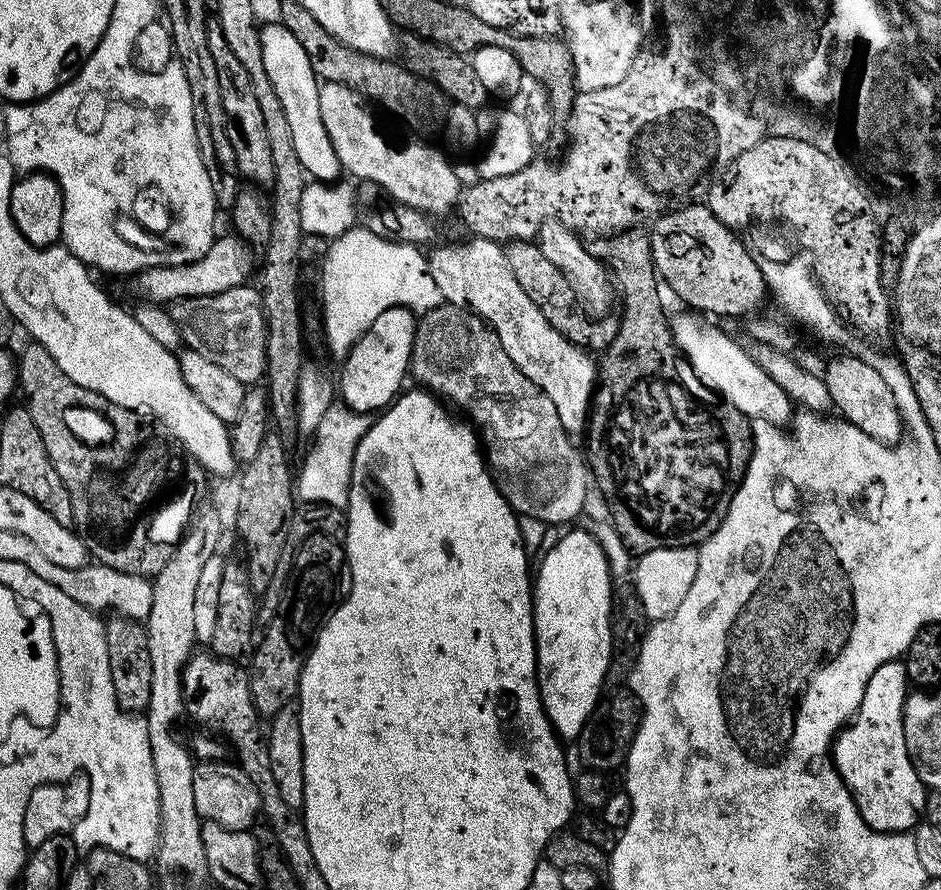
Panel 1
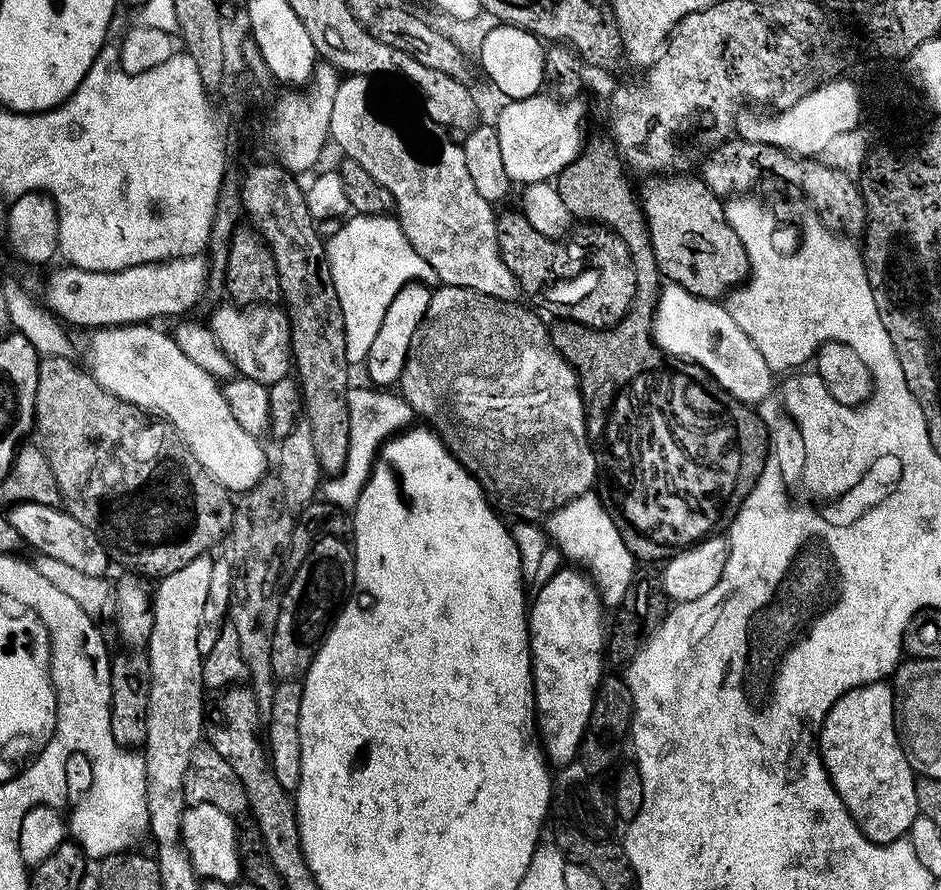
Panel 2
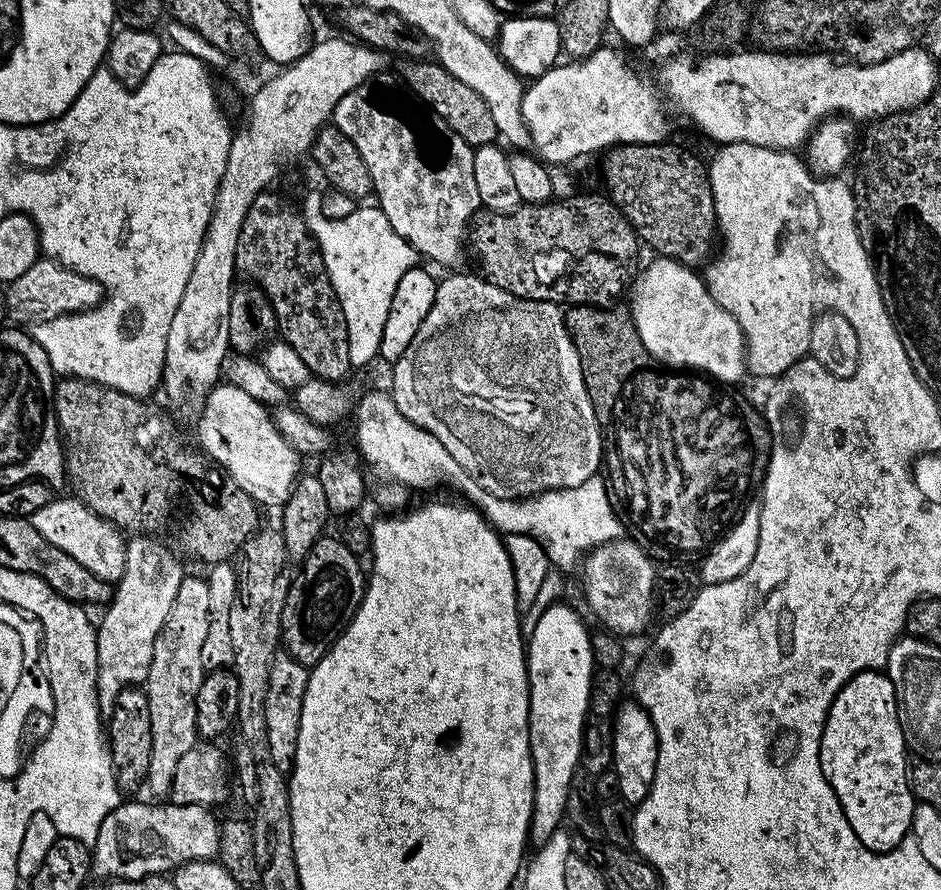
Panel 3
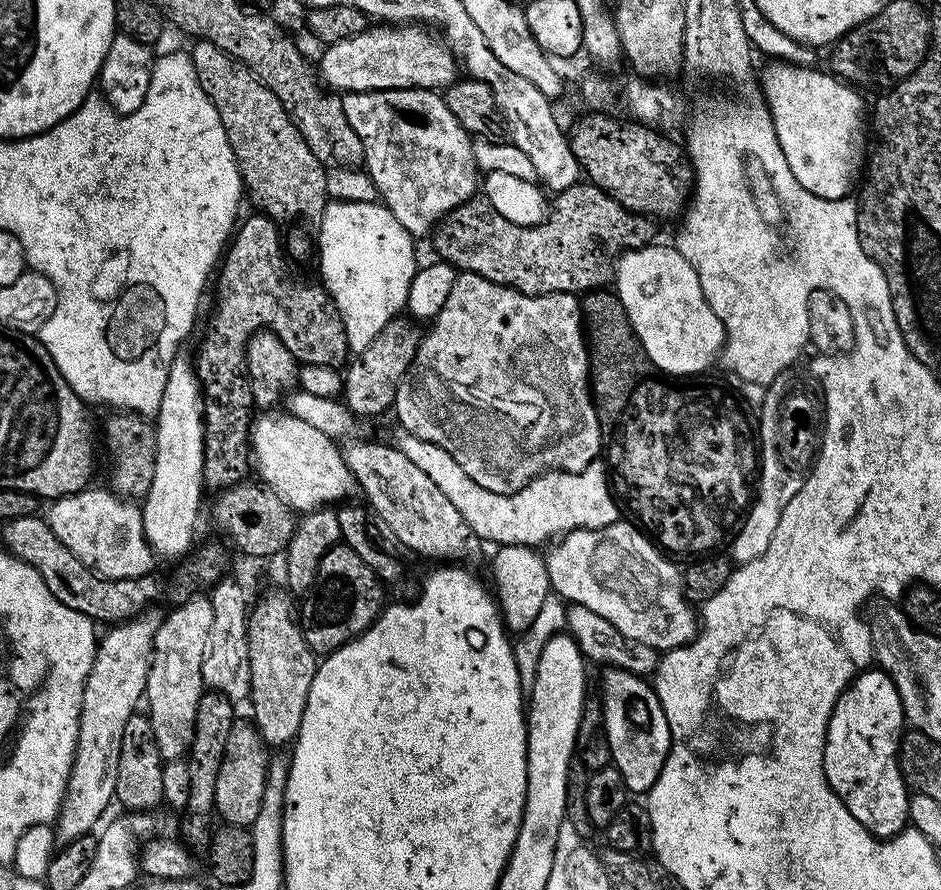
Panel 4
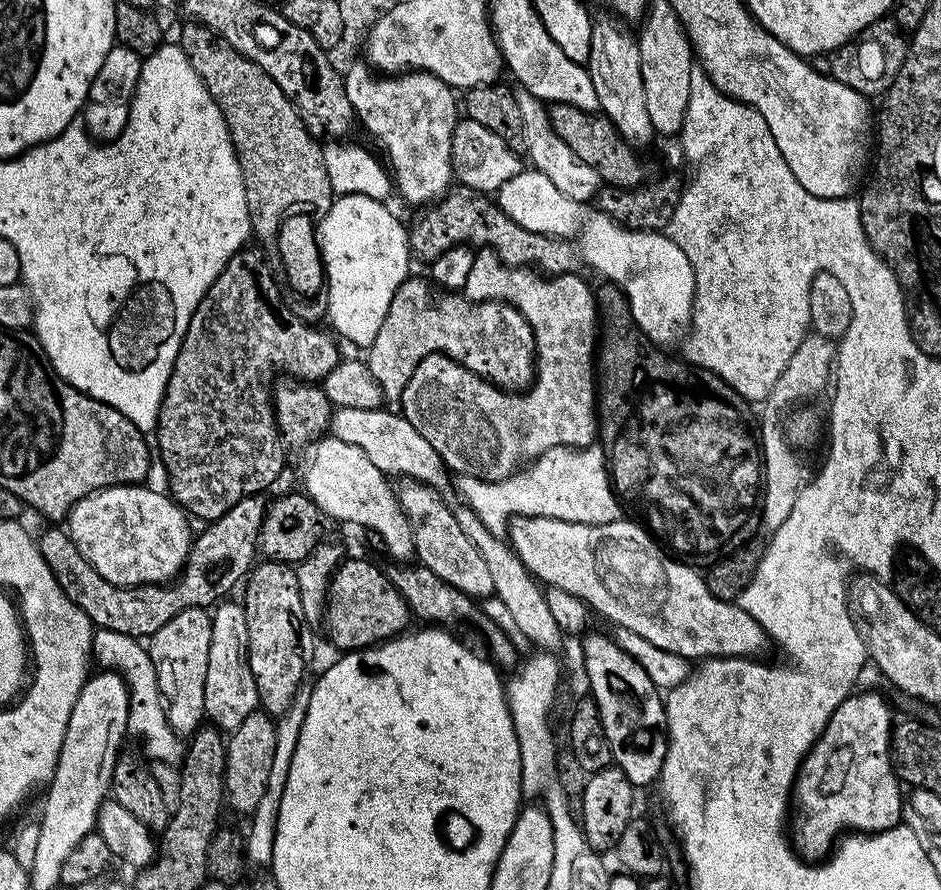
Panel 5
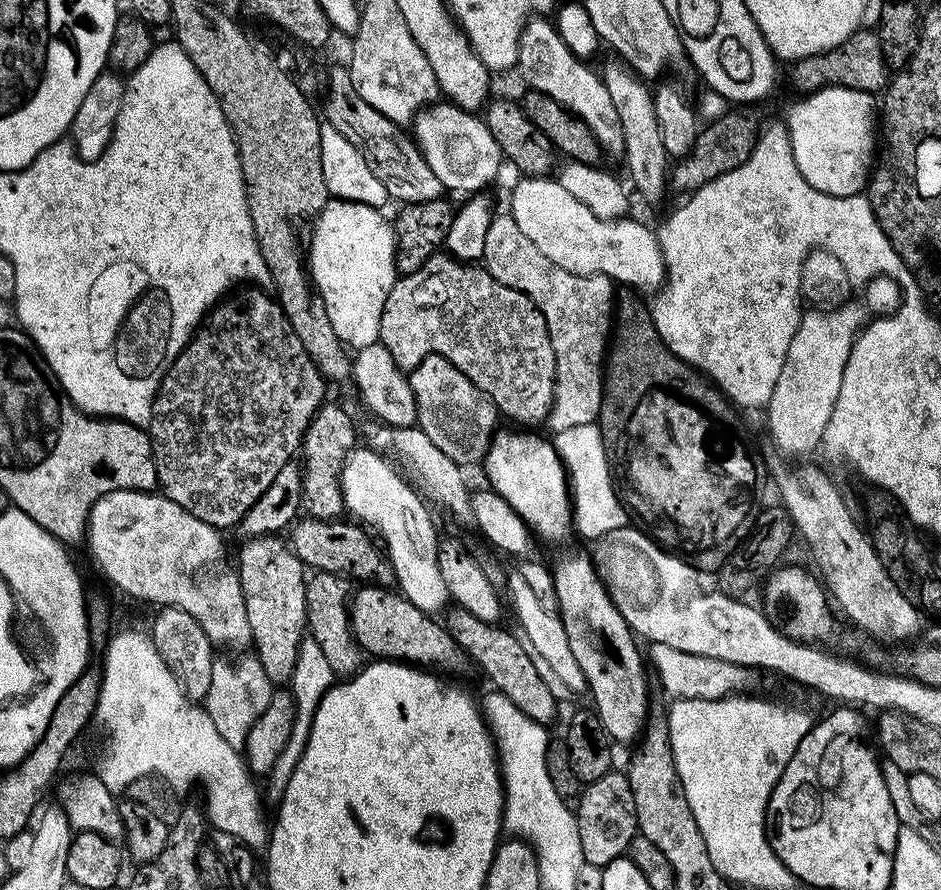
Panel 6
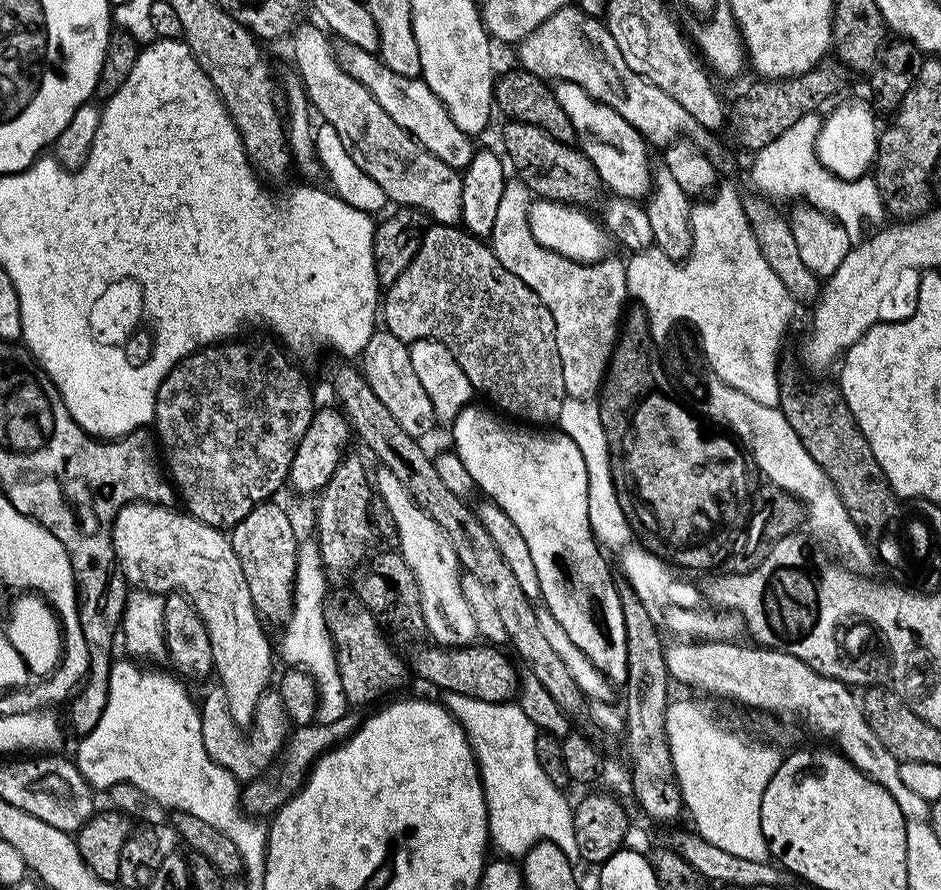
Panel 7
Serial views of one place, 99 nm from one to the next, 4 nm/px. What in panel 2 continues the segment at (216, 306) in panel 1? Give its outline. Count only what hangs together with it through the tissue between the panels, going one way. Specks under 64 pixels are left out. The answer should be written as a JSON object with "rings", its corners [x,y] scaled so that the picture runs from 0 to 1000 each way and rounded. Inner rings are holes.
{"rings":[[[238,339],[235,346],[226,348],[223,367],[232,389],[238,394],[240,402],[244,402],[248,415],[258,426],[282,434],[307,426],[308,415],[312,409],[310,371],[306,367],[306,352],[301,345],[271,342],[257,346],[245,339]]]}

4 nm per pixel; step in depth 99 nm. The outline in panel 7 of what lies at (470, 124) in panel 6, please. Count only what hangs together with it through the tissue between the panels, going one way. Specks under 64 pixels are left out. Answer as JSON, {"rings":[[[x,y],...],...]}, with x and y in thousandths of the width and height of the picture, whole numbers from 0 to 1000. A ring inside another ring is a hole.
{"rings":[[[369,47],[362,48],[356,55],[356,61],[363,79],[378,88],[401,111],[402,118],[419,133],[419,137],[461,178],[486,191],[496,189],[504,170],[503,154],[496,153],[482,139],[482,133],[478,133],[474,119],[461,106],[461,101],[453,97],[451,89],[423,83],[411,76],[400,58],[390,58]]]}

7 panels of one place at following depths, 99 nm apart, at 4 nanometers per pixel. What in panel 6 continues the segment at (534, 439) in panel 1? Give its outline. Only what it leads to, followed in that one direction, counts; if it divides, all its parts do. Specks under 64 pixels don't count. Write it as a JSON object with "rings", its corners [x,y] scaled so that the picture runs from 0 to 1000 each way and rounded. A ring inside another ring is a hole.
{"rings":[[[542,240],[524,242],[523,253],[516,263],[516,281],[512,297],[529,317],[556,326],[580,357],[584,384],[589,384],[591,403],[591,437],[587,464],[580,473],[581,480],[587,480],[586,484],[593,487],[610,479],[630,475],[638,465],[638,453],[642,442],[644,392],[647,390],[648,374],[652,367],[652,317],[646,310],[634,306],[615,310],[606,303],[597,303],[597,299],[589,299],[589,294],[584,294],[584,290],[580,290],[580,285],[576,285],[576,281],[572,281],[572,276],[567,276],[567,272],[563,272],[563,267],[555,263],[555,258],[550,258]],[[454,400],[434,422],[442,448],[442,476],[482,520],[509,522],[528,484],[529,464],[516,445],[474,402]]]}

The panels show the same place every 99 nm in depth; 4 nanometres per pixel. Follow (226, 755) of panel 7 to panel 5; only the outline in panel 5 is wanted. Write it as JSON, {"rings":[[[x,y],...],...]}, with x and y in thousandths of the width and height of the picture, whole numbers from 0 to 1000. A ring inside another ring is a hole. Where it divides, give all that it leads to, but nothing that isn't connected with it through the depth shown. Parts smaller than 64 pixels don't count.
{"rings":[[[235,676],[228,680],[227,687],[224,689],[225,694],[225,716],[223,717],[223,739],[219,744],[219,766],[217,767],[217,802],[218,806],[228,817],[244,825],[253,816],[257,816],[257,810],[260,809],[261,802],[273,799],[276,796],[276,785],[274,784],[274,775],[270,771],[270,757],[266,757],[266,744],[264,743],[264,709],[261,708],[261,690],[259,689],[258,678],[242,679],[247,676]]]}

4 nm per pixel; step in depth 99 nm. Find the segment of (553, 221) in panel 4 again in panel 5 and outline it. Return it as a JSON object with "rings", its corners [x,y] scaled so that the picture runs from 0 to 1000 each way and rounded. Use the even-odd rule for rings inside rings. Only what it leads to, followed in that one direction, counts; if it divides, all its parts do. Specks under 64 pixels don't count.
{"rings":[[[481,209],[472,217],[465,225],[459,226],[450,235],[451,238],[434,256],[434,278],[437,287],[442,288],[452,294],[464,292],[474,281],[485,279],[489,274],[498,276],[513,276],[515,280],[527,284],[532,294],[542,301],[556,301],[558,303],[573,303],[583,310],[603,310],[613,304],[612,300],[617,300],[618,293],[613,275],[607,270],[597,270],[594,265],[577,265],[571,261],[559,258],[550,254],[550,249],[543,247],[526,224],[520,222],[515,217],[495,211],[492,209]]]}

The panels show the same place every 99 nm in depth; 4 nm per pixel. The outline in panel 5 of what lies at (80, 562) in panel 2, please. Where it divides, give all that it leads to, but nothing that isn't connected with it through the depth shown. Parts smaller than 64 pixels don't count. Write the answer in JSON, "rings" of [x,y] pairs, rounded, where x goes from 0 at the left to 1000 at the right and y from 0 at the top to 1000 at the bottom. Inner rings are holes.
{"rings":[[[125,544],[122,548],[109,548],[106,553],[97,553],[91,560],[87,560],[77,570],[75,575],[70,581],[70,597],[72,603],[79,609],[79,613],[83,613],[83,618],[87,622],[87,627],[91,627],[91,631],[96,631],[96,636],[100,636],[100,640],[104,640],[104,645],[108,645],[108,649],[113,649],[113,654],[124,656],[125,658],[134,658],[141,661],[148,656],[177,656],[184,649],[191,646],[196,638],[196,629],[200,626],[200,619],[204,617],[206,606],[206,597],[200,588],[201,581],[194,571],[183,561],[182,556],[165,553],[158,546],[150,546],[147,544]]]}

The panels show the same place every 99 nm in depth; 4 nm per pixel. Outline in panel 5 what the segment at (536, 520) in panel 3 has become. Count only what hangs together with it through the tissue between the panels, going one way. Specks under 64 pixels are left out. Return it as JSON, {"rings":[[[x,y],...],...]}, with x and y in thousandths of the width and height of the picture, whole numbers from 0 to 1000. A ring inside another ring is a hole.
{"rings":[[[628,499],[624,503],[608,504],[589,501],[560,525],[529,542],[519,542],[502,534],[486,536],[485,543],[494,562],[494,567],[504,573],[506,580],[521,596],[521,600],[535,603],[539,599],[542,585],[550,580],[584,581],[590,584],[608,585],[611,589],[646,589],[660,583],[660,565],[656,560],[647,531],[641,502]]]}

